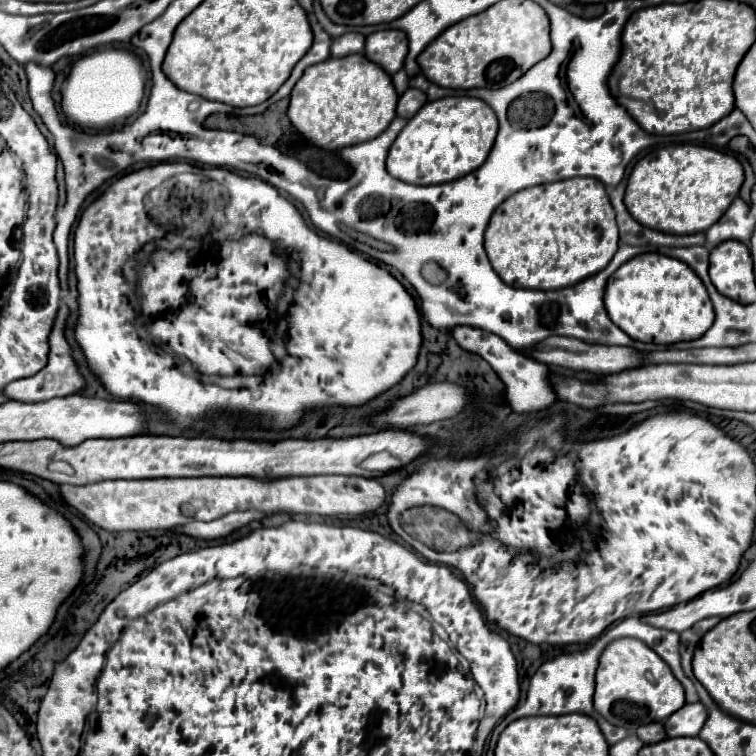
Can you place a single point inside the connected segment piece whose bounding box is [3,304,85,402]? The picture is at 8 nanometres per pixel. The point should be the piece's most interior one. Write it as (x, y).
(60, 377)

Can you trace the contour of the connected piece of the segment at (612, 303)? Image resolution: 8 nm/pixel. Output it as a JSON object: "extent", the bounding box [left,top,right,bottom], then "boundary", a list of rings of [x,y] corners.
{"extent":[605,252,713,344],"boundary":[[[657,252],[631,258],[609,278],[605,308],[609,318],[639,342],[675,344],[695,340],[713,324],[713,306],[701,278],[685,262]]]}

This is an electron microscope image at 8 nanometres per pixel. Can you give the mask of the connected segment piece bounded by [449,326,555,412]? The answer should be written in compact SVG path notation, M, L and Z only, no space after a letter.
M455 326L449 330L449 334L457 340L457 344L473 354L479 354L485 358L493 370L499 374L499 378L507 384L507 400L513 406L515 412L537 412L547 408L555 400L555 388L551 386L551 372L545 364L539 364L517 350L509 348L507 342L503 342L499 336L491 332L483 332L481 328L471 328L471 326Z

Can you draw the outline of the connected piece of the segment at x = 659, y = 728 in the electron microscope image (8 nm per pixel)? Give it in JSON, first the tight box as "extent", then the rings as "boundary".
{"extent":[637,722,665,744],"boundary":[[[653,722],[653,724],[647,724],[647,726],[641,726],[637,730],[637,736],[643,744],[655,744],[655,742],[661,742],[665,740],[665,728],[661,722]]]}

